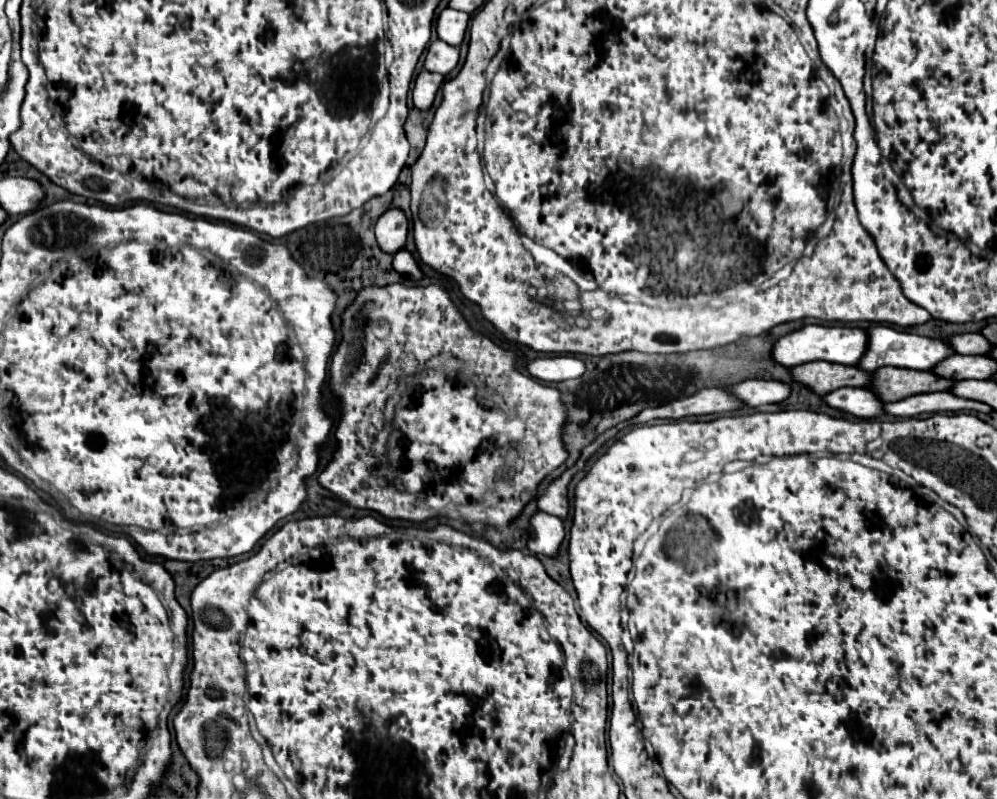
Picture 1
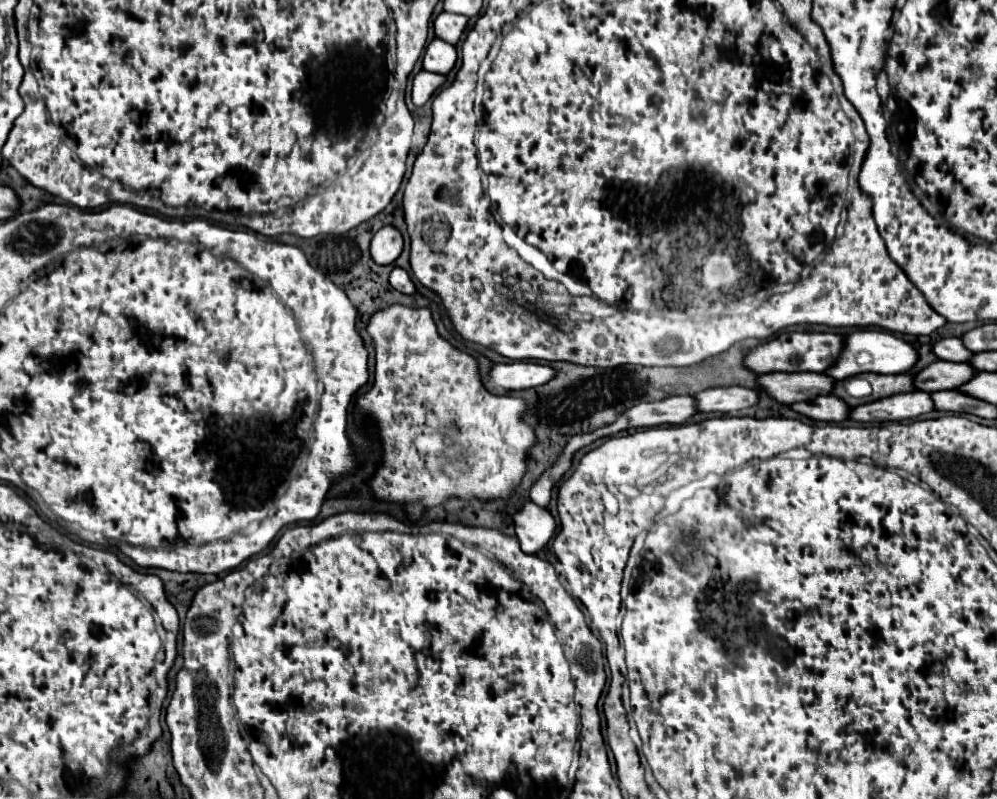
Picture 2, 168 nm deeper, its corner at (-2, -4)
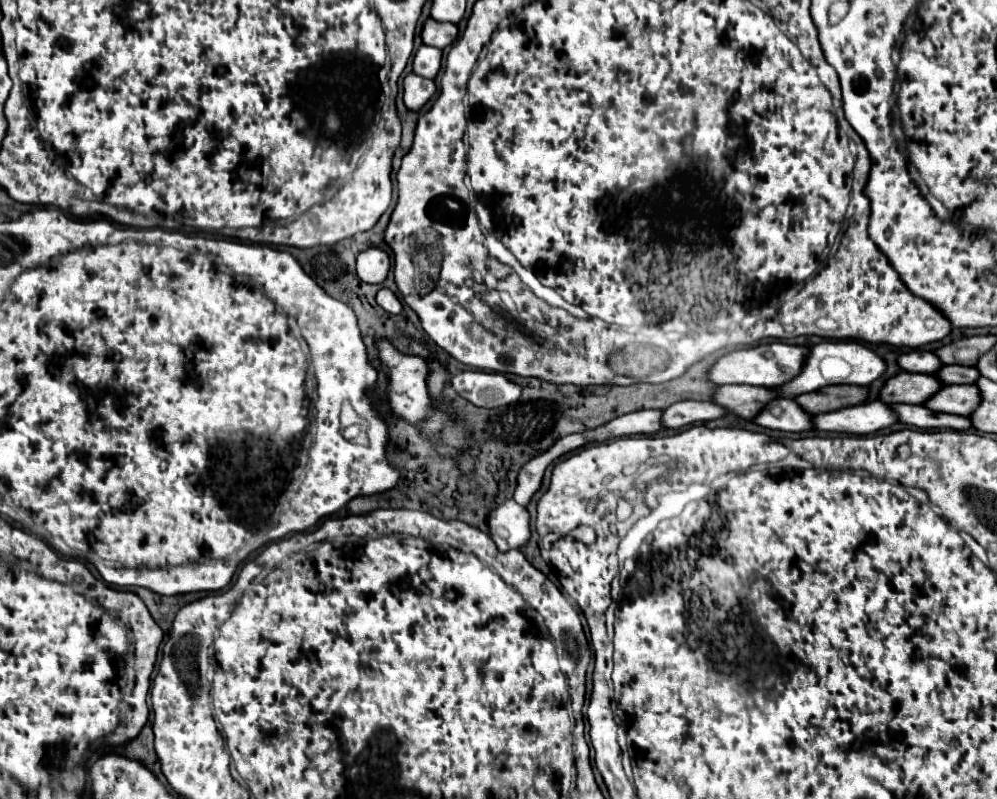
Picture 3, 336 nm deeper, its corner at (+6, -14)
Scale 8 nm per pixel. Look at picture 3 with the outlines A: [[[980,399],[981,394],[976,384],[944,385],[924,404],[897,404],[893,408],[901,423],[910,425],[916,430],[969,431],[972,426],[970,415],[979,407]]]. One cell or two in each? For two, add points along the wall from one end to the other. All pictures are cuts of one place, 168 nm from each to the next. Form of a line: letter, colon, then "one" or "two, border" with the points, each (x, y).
A: two, border (923, 404), (932, 410), (969, 417)

